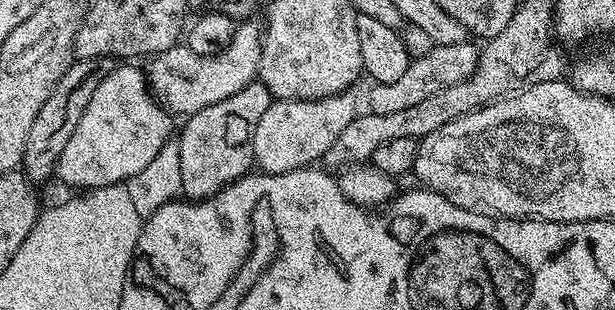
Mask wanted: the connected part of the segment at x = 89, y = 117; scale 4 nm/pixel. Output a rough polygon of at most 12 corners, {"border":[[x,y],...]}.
{"border":[[138,65],[96,85],[56,168],[74,189],[125,183],[172,116]]}

